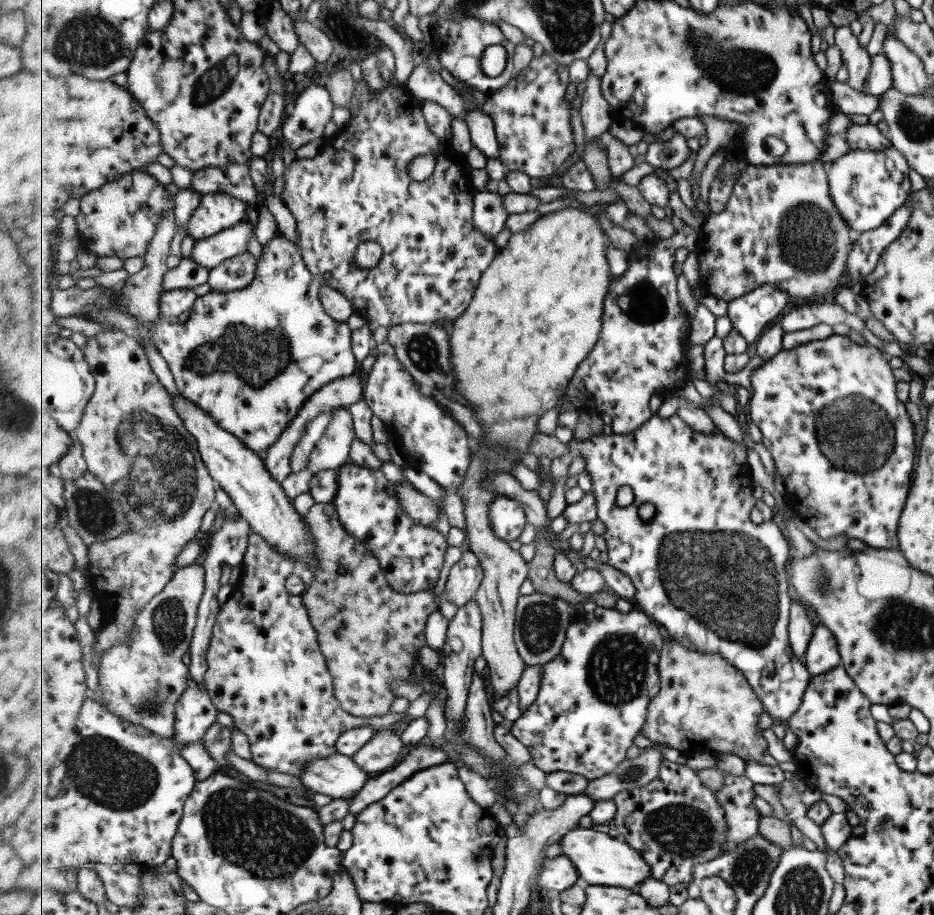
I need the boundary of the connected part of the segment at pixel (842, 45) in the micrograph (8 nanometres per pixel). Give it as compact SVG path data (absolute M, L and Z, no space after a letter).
M849 27L836 28L834 39L834 46L841 52L841 61L848 75L846 83L853 90L865 93L864 82L870 64L866 50L859 47L857 38L852 36Z

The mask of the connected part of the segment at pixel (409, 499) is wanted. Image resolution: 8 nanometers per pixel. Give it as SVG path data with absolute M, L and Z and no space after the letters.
M408 481L397 484L398 497L402 501L403 509L407 510L409 517L417 525L437 528L439 524L439 508L435 500L419 492Z

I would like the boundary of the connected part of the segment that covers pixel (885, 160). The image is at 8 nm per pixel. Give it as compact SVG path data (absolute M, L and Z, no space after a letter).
M891 144L878 151L847 151L826 166L834 207L857 234L873 230L908 200L909 170L905 157Z

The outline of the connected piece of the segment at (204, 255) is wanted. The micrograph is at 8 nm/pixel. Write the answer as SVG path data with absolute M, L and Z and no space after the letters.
M243 221L226 231L194 243L190 258L205 268L217 268L226 260L247 252L249 240L253 234L256 236L256 225Z

